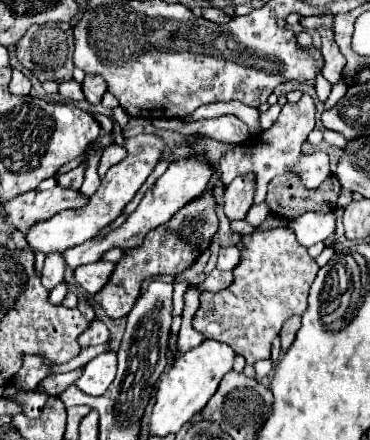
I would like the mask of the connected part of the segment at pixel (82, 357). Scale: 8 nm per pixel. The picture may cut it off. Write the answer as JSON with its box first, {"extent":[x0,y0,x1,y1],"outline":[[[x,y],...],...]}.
{"extent":[50,340,110,375],"outline":[[[110,340],[106,344],[90,346],[83,348],[80,354],[73,358],[70,362],[56,365],[51,369],[50,375],[57,375],[61,373],[66,373],[71,370],[75,370],[81,366],[86,365],[89,361],[94,359],[99,354],[110,350]]]}

